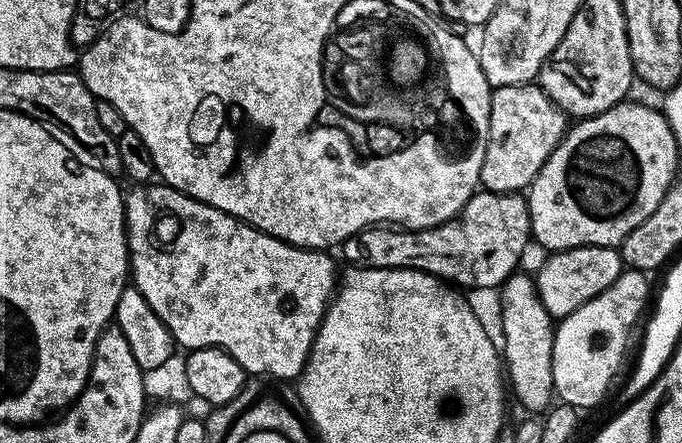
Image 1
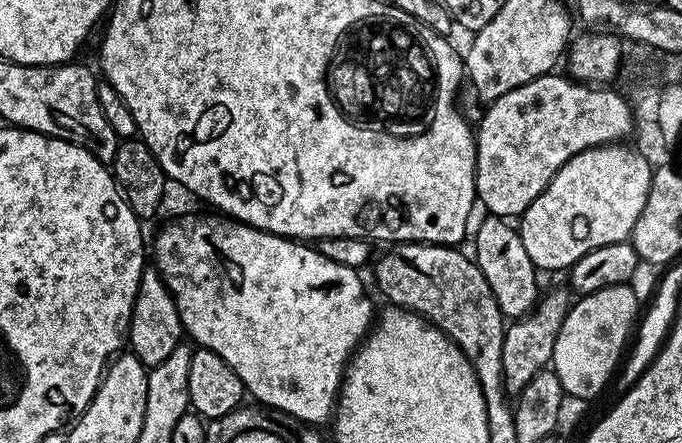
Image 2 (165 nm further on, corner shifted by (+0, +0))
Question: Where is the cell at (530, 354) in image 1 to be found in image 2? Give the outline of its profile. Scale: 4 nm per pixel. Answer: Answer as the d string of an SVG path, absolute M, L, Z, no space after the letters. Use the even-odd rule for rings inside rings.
M491 214L485 215L485 220L480 225L475 225L476 265L482 270L502 314L506 318L519 318L525 316L536 307L542 287L536 281L538 270L534 262L530 262L530 254L526 254L526 246L522 246L522 238L515 227L512 228L507 219Z

